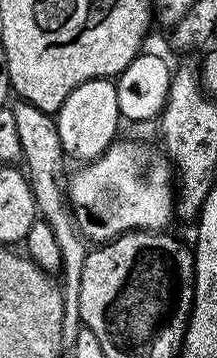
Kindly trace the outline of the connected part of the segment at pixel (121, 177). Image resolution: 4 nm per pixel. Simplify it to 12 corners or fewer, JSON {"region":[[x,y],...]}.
{"region":[[116,139],[67,197],[96,245],[173,220],[173,168]]}

